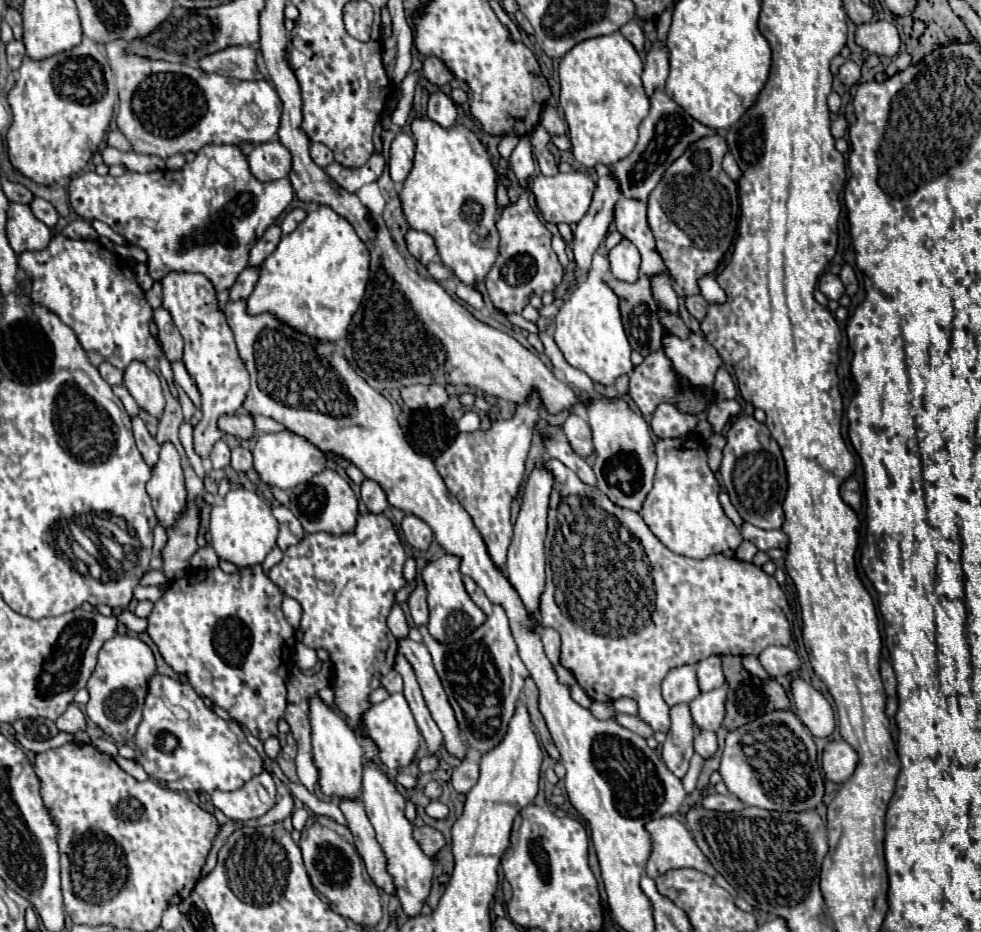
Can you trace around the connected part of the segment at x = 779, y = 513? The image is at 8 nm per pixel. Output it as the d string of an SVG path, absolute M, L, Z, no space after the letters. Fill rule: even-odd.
M738 415L734 425L726 433L726 445L722 451L720 475L730 495L732 505L740 517L760 529L780 529L784 523L782 501L786 495L786 467L778 443L770 437L764 423L758 423L754 415Z

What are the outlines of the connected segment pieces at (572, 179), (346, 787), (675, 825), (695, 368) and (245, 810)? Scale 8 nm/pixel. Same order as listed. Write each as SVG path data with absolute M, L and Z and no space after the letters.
M580 171L556 173L552 177L538 175L530 179L536 205L548 223L578 223L590 207L594 181Z
M310 697L310 725L312 725L312 757L318 767L318 787L328 797L358 799L362 791L364 751L356 733L346 725L344 717L334 713L318 697Z
M662 817L662 819L654 819L646 825L646 829L652 835L652 855L648 859L646 865L646 875L656 879L662 873L670 871L670 869L682 869L682 867L692 867L698 869L710 877L716 875L716 869L712 867L712 863L706 859L706 855L700 851L700 847L694 843L694 837L690 833L690 829L686 827L686 823L682 823L676 817Z
M692 333L688 339L668 335L664 337L664 345L674 371L684 383L700 387L712 395L714 375L722 367L722 359L714 347L710 347L700 333Z
M268 771L256 775L238 791L212 793L214 807L218 807L228 819L236 821L250 821L262 817L266 811L274 807L274 801L276 801L276 785Z

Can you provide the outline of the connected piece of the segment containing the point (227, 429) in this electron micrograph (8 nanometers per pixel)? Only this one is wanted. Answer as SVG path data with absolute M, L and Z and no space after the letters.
M234 413L234 415L220 415L218 419L218 429L222 433L228 433L228 435L234 435L238 439L250 439L252 433L254 433L254 423L252 423L252 417L246 413L246 415L240 415L240 413Z

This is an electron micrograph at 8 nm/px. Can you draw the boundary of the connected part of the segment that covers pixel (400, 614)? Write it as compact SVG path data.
M394 605L390 615L388 615L388 627L390 631L398 637L398 639L406 639L408 637L408 625L406 625L406 617L400 605Z

